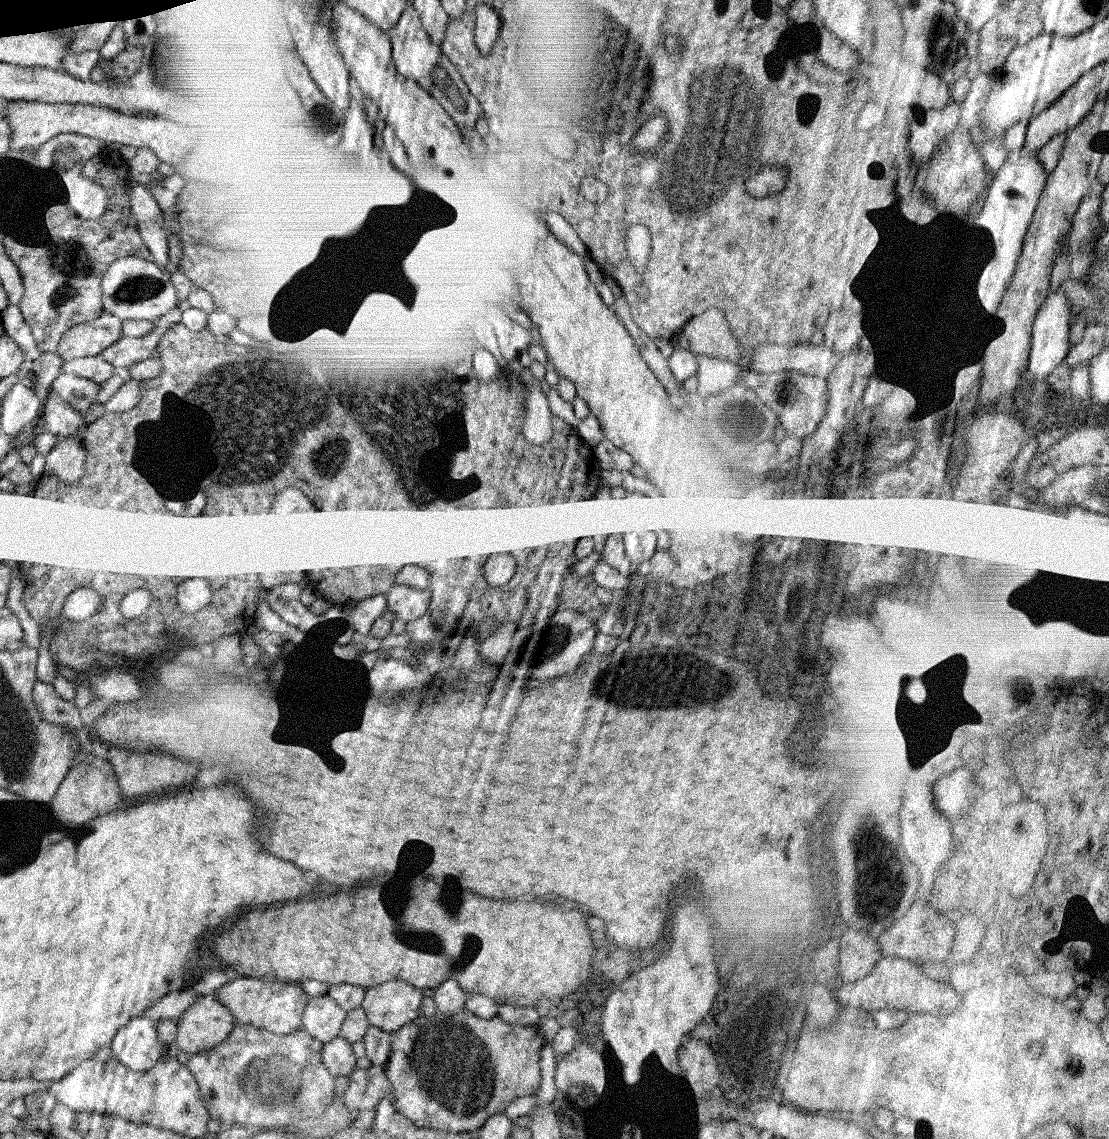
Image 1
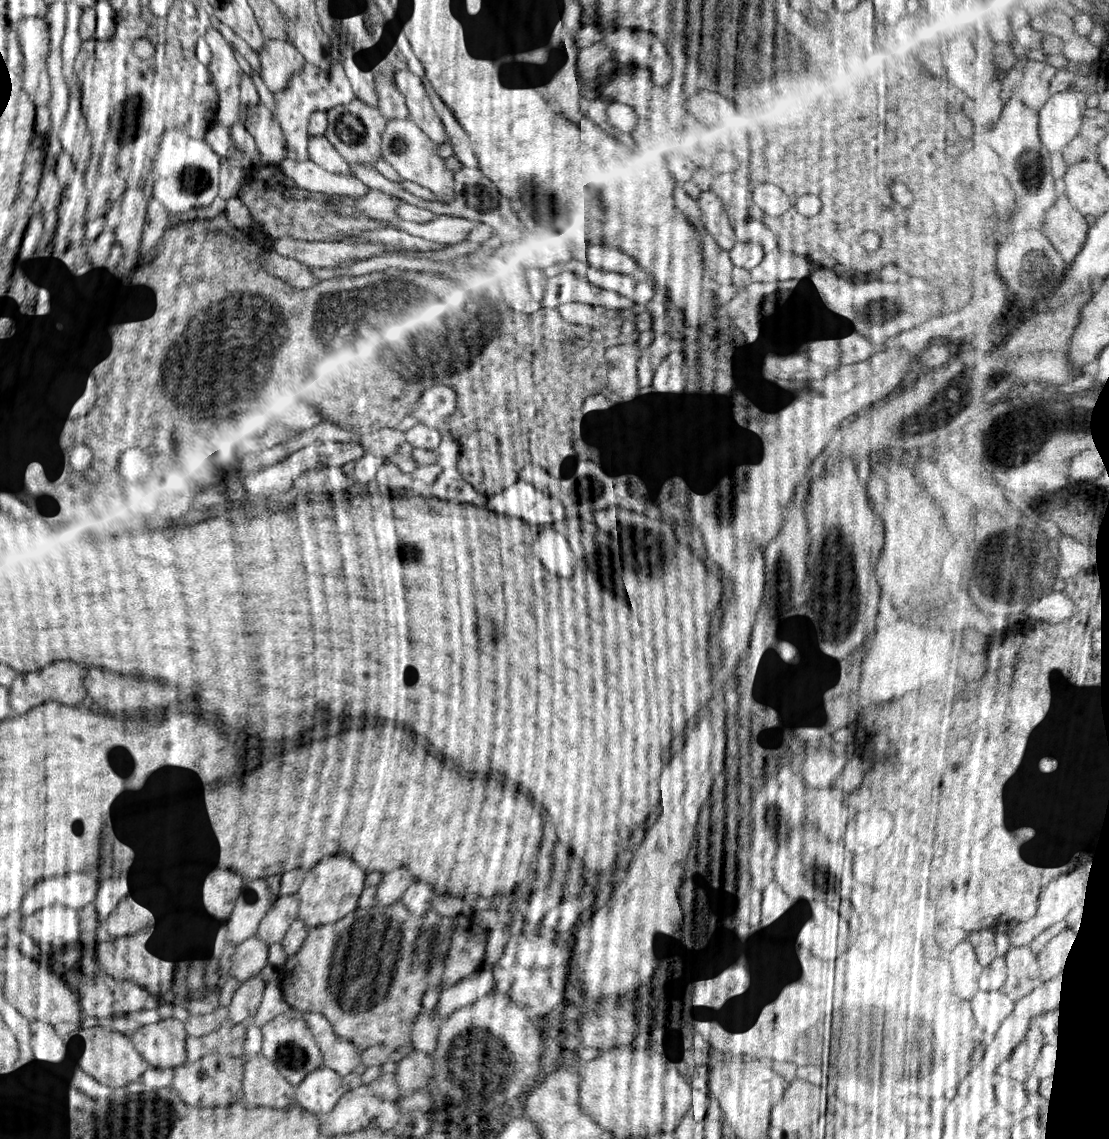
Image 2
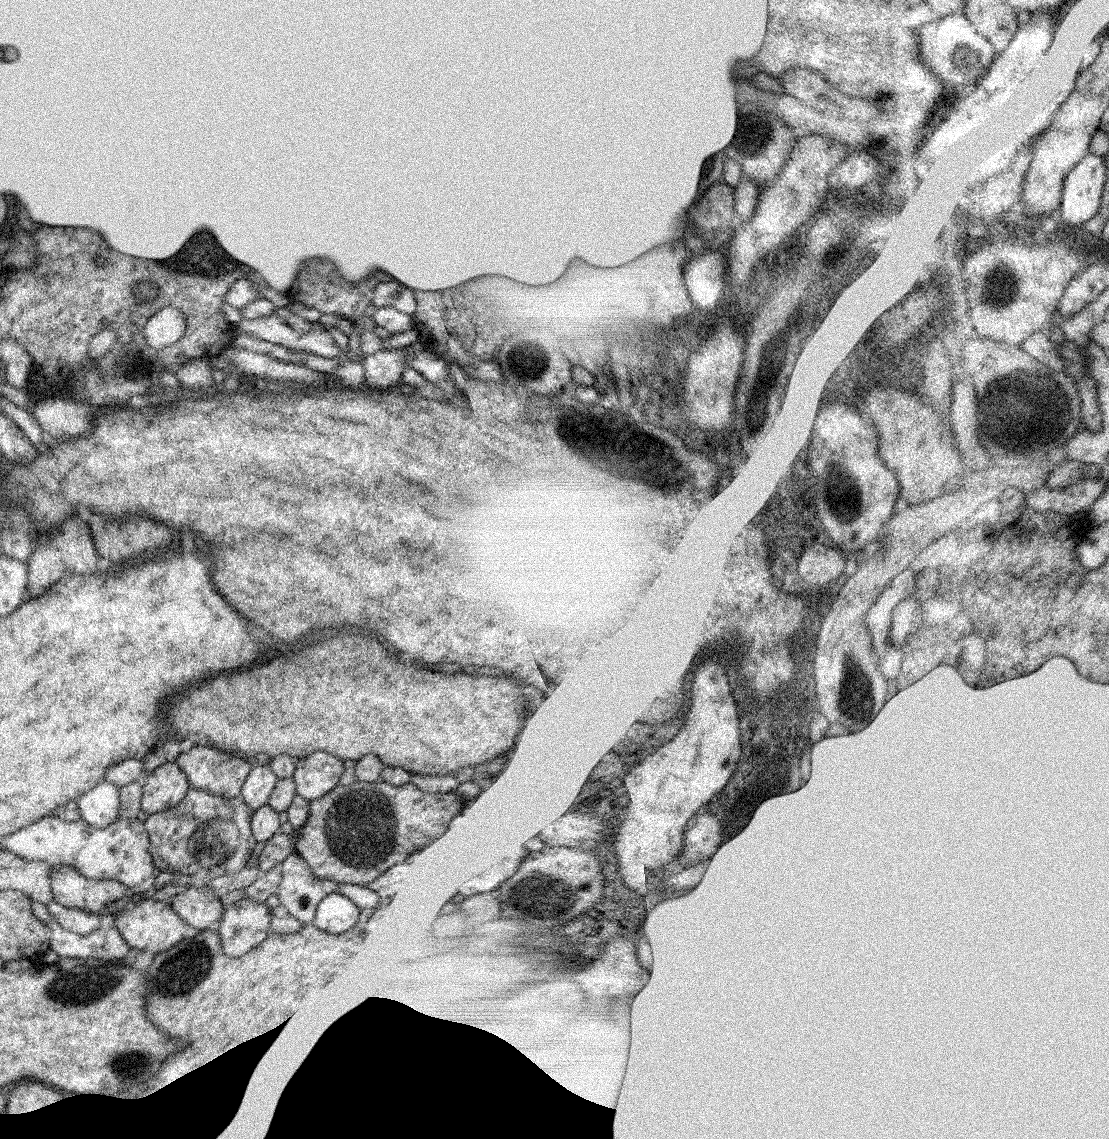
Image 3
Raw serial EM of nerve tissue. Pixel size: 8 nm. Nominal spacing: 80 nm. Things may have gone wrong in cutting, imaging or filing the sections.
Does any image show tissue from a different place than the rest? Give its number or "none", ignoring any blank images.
none

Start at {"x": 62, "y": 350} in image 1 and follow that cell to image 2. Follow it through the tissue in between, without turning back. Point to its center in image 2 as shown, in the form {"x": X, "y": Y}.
{"x": 129, "y": 213}

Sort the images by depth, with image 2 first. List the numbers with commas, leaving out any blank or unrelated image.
2, 3, 1

